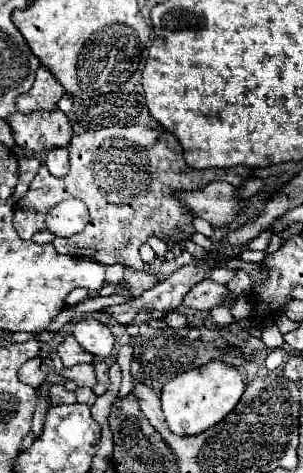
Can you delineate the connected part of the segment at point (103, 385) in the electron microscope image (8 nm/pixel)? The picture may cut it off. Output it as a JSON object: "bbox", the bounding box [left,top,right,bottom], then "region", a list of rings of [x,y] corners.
{"bbox":[93,363,109,395],"region":[[[97,363],[95,365],[95,373],[97,373],[97,385],[93,387],[93,391],[97,395],[103,395],[105,391],[109,391],[109,367],[105,363]]]}

